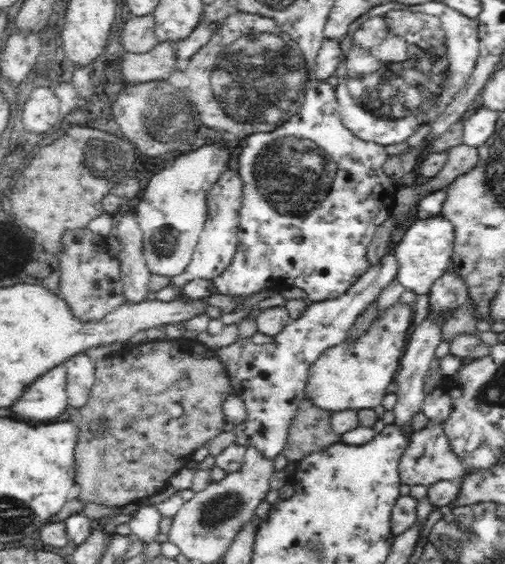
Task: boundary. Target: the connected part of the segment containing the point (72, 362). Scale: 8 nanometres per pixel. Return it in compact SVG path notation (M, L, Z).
M83 353L74 354L61 364L66 375L67 402L80 408L89 397L95 364Z

